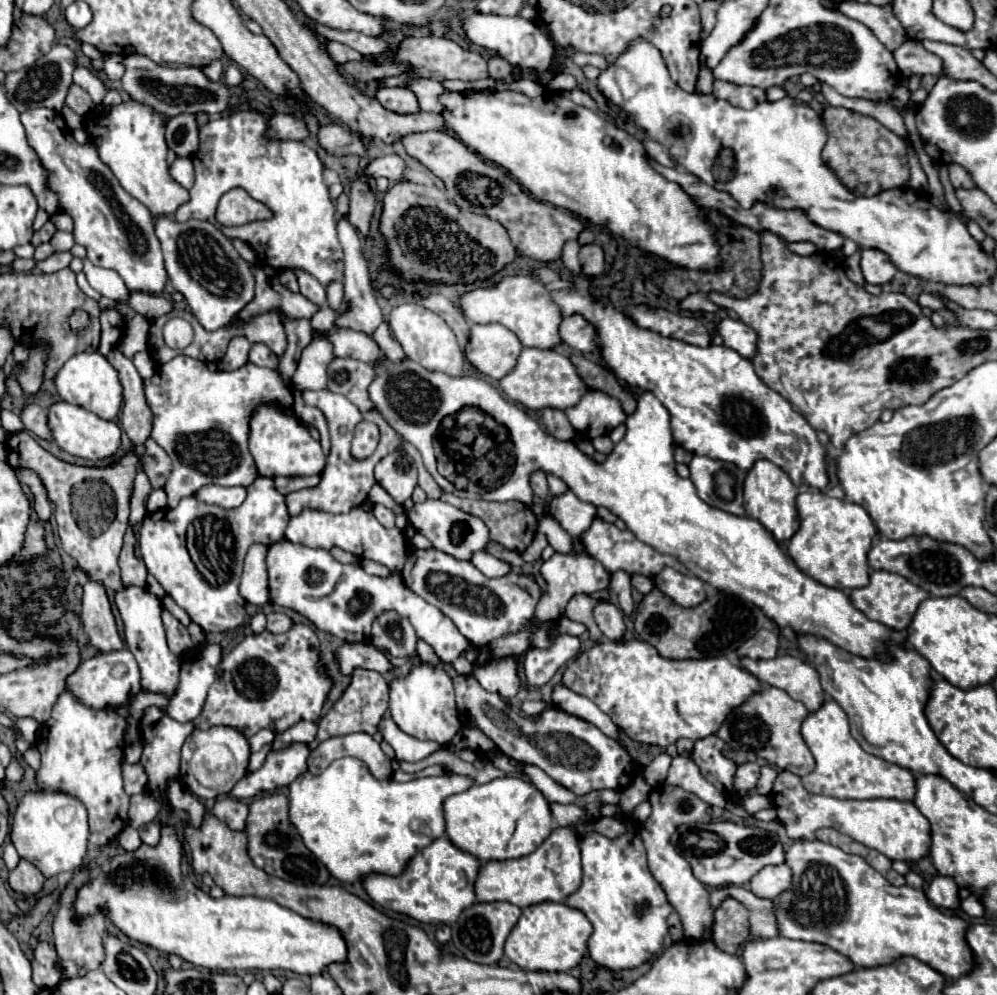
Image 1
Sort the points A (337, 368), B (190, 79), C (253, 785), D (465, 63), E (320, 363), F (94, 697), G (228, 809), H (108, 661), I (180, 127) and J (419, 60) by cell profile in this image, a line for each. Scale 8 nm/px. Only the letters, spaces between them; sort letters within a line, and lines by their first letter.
A
B
C
D J
E
F H
G
I

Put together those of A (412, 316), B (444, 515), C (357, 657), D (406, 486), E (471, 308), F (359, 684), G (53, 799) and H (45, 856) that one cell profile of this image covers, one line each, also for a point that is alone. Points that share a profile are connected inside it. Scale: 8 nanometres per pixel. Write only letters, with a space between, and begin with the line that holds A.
A
B
C
D
E
F
G H

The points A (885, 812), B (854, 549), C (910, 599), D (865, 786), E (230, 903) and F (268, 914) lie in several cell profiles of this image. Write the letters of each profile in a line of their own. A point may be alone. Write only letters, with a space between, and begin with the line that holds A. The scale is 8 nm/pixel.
A
B
C
D
E F

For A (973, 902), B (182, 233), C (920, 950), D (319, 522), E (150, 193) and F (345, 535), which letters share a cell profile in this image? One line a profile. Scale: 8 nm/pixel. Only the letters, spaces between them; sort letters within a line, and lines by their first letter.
A
B
C
D F
E

